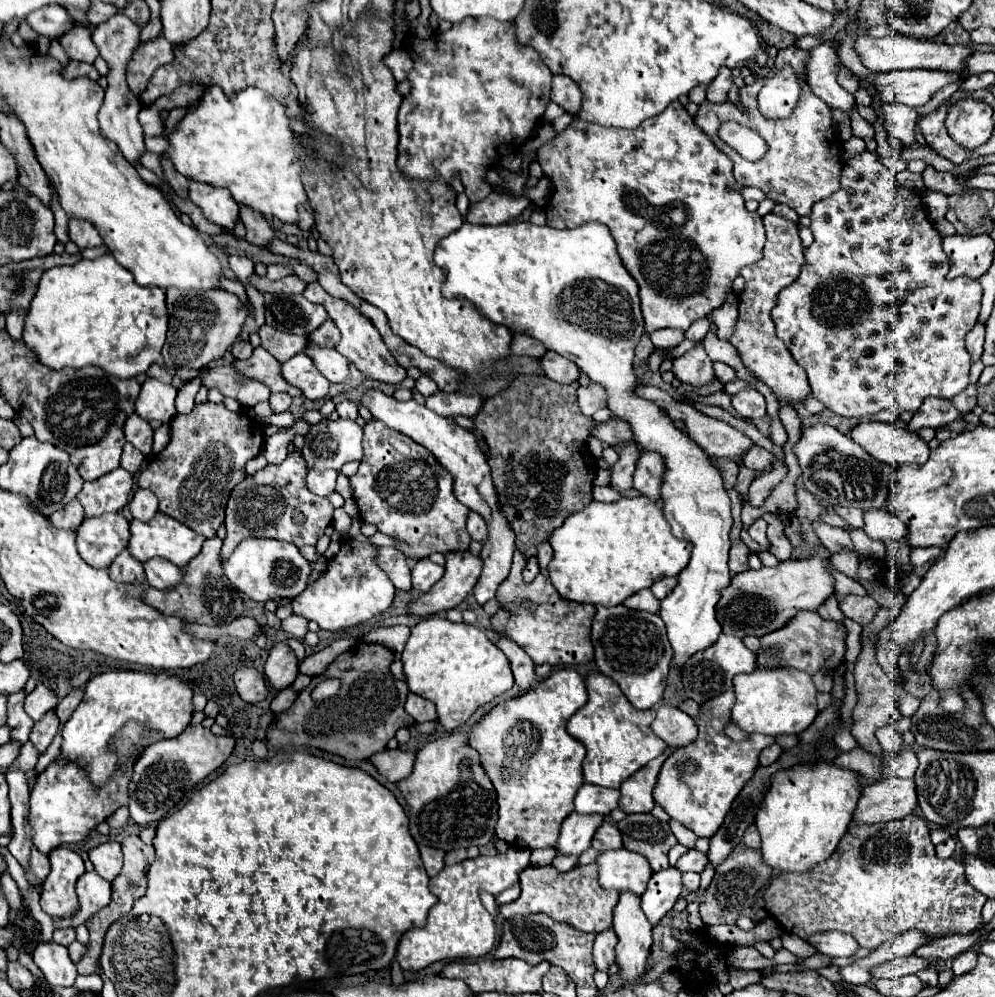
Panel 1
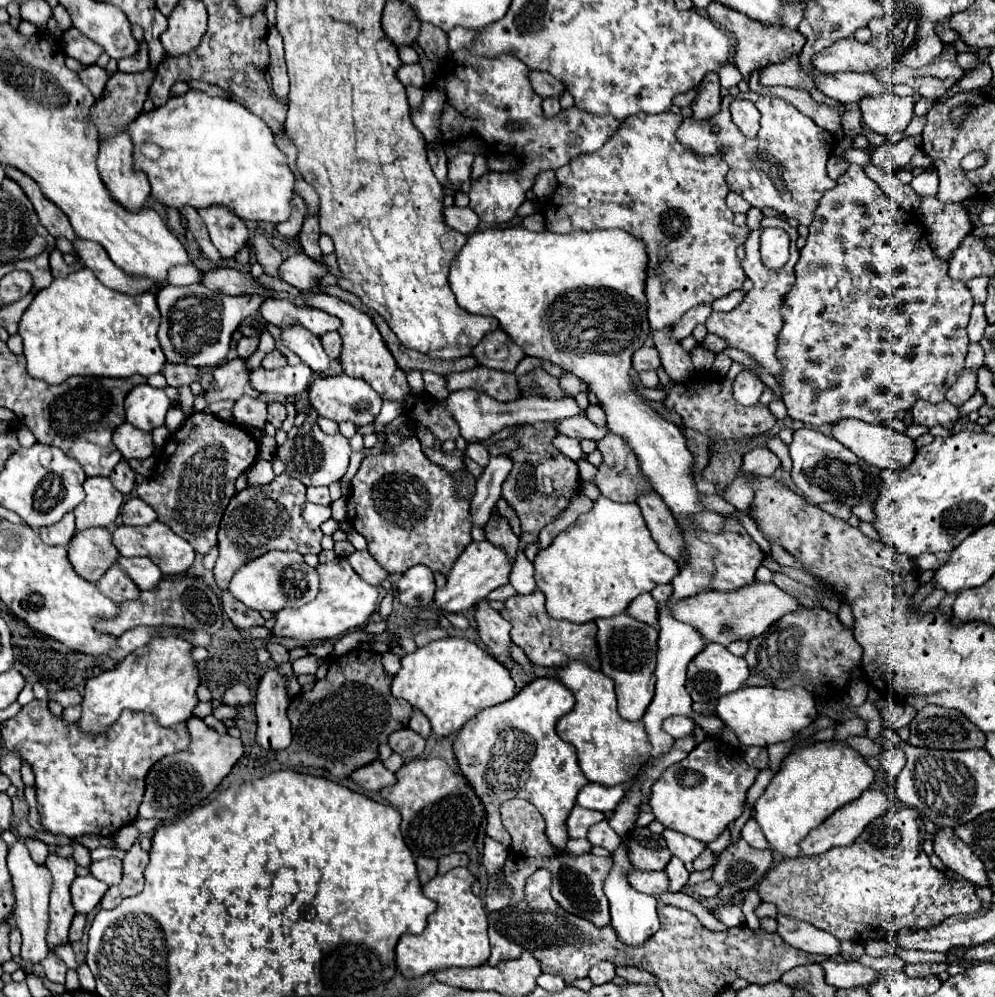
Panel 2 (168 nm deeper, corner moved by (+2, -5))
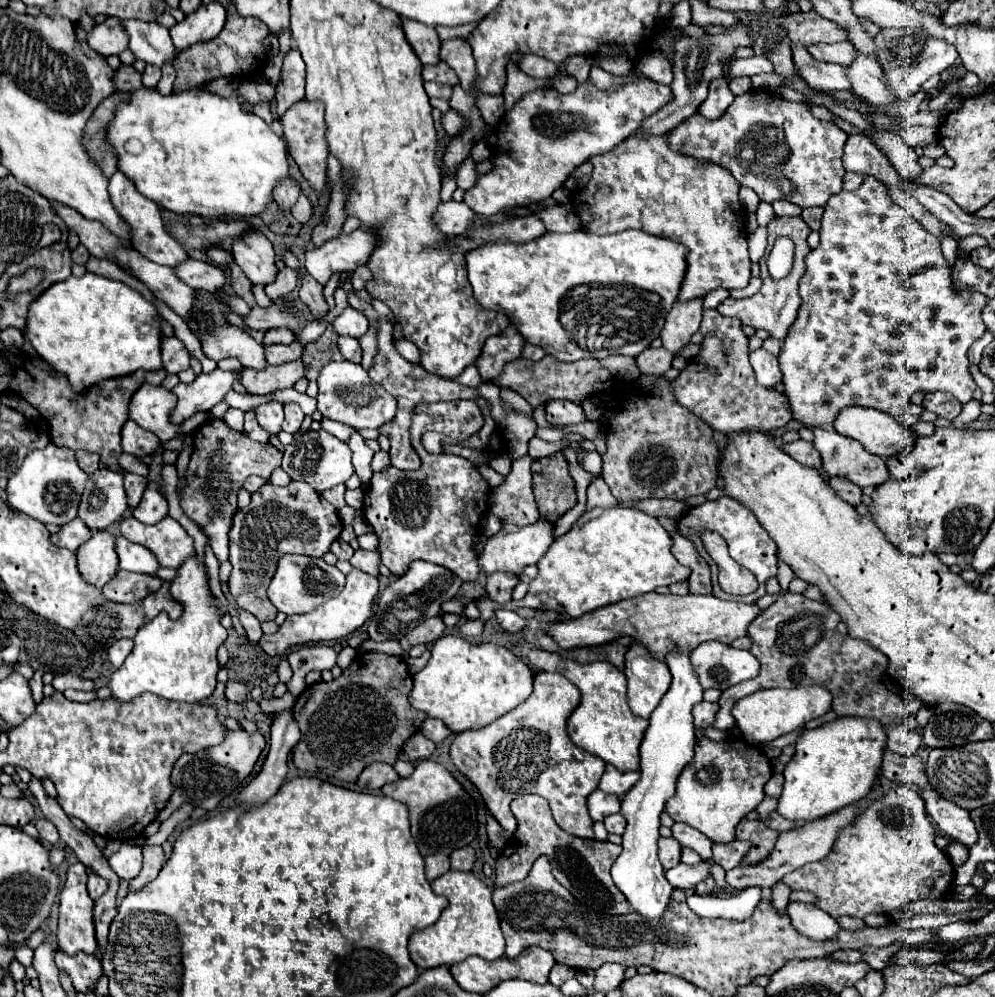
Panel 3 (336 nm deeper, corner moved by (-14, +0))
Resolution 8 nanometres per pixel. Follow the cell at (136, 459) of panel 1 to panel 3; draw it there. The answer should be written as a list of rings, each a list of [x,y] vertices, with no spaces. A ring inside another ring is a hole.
[[[124,472],[124,488],[126,488],[126,494],[128,494],[128,504],[130,508],[136,508],[144,490],[148,486],[148,480],[146,476],[138,476],[138,474],[132,474],[132,472]]]

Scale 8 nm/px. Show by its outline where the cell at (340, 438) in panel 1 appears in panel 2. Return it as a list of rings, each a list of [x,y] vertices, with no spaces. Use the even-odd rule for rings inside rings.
[[[314,413],[308,415],[306,423],[298,429],[298,435],[294,439],[288,439],[284,445],[278,447],[276,457],[286,463],[286,475],[292,479],[298,479],[306,487],[318,487],[318,485],[330,485],[344,477],[348,469],[348,457],[350,457],[350,445],[344,435],[326,435],[322,429],[314,423]]]

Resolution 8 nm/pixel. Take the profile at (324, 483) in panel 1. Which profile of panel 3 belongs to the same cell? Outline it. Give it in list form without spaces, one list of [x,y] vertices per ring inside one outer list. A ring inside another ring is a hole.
[[[338,484],[338,486],[322,492],[322,496],[324,496],[330,504],[334,504],[336,510],[342,510],[342,508],[346,506],[346,502],[344,502],[344,492],[346,492],[346,486],[344,486],[344,484]]]

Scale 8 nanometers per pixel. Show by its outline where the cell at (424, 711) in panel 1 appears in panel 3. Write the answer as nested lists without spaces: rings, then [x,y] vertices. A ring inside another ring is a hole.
[[[426,718],[424,722],[422,722],[422,734],[426,736],[426,738],[430,738],[432,742],[442,742],[448,734],[450,734],[450,730],[444,726],[444,722],[442,720],[436,720],[436,718]]]

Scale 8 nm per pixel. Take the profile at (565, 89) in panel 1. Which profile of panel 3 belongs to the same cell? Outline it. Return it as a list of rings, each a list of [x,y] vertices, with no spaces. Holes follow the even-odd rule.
[[[534,54],[522,56],[520,62],[518,62],[518,68],[522,72],[526,72],[528,76],[542,78],[542,80],[548,80],[548,78],[556,76],[556,72],[558,72],[558,66],[554,62],[542,58],[542,56],[534,56]]]

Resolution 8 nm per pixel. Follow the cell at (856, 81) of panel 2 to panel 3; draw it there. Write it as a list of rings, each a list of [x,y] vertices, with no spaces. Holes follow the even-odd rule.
[[[796,46],[792,52],[794,64],[800,68],[802,80],[818,90],[852,90],[846,68],[840,64],[828,64],[814,60],[804,46]]]

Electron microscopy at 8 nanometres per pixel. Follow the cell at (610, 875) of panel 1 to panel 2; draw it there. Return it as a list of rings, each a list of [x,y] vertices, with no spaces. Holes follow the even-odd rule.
[[[634,869],[630,873],[630,883],[636,891],[640,893],[646,893],[646,895],[660,895],[664,891],[668,891],[668,875],[664,871],[640,871],[640,869]]]

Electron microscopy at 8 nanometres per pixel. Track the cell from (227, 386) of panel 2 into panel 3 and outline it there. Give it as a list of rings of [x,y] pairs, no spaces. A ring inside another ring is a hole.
[[[216,368],[210,374],[200,374],[192,384],[178,384],[172,392],[178,396],[178,406],[172,412],[172,422],[182,424],[196,412],[208,412],[214,404],[232,390],[234,382],[240,382],[240,372],[226,372]]]

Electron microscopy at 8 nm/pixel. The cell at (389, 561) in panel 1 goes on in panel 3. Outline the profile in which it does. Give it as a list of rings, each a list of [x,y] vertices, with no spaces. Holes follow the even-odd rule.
[[[356,550],[352,556],[352,566],[360,568],[362,572],[368,572],[372,576],[380,576],[380,554],[378,552],[370,552],[370,550]]]

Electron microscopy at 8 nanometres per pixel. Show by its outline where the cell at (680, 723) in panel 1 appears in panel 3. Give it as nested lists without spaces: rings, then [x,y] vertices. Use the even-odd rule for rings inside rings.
[[[700,702],[700,704],[696,704],[694,710],[692,710],[694,726],[696,726],[696,728],[710,726],[710,724],[714,722],[716,712],[718,712],[718,704],[712,704],[712,702]]]

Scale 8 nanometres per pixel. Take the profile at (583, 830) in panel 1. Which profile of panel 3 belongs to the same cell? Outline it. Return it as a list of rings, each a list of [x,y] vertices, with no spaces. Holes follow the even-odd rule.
[[[594,790],[588,796],[588,812],[594,822],[604,820],[606,816],[616,814],[618,810],[620,810],[620,800],[614,798],[612,794],[604,794],[602,790]]]

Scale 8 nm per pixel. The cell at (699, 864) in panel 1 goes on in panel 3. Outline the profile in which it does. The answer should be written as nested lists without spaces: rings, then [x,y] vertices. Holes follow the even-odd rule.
[[[732,840],[728,844],[714,844],[712,846],[714,856],[712,858],[724,870],[732,870],[732,868],[736,868],[742,862],[742,858],[748,852],[748,848],[750,848],[750,844],[748,842],[740,842],[740,840]]]

